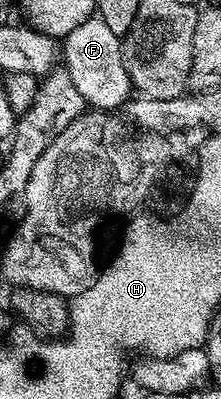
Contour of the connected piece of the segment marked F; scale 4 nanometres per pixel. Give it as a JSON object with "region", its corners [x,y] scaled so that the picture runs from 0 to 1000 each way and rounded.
{"region":[[[457,43],[389,48],[380,63],[344,63],[290,93],[290,173],[326,193],[326,213],[362,223],[376,261],[412,271],[511,281],[593,246],[597,201],[552,148],[552,98],[471,63]]]}

